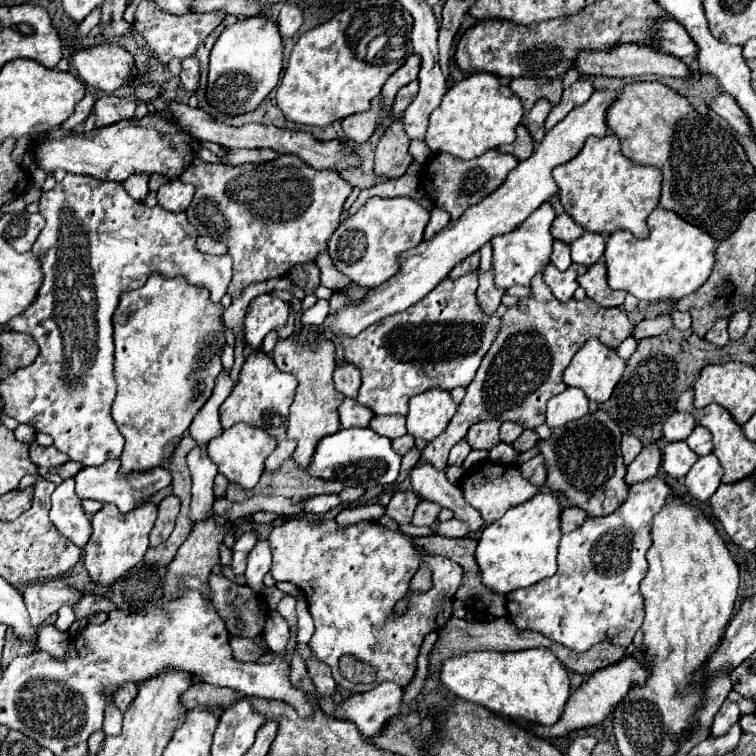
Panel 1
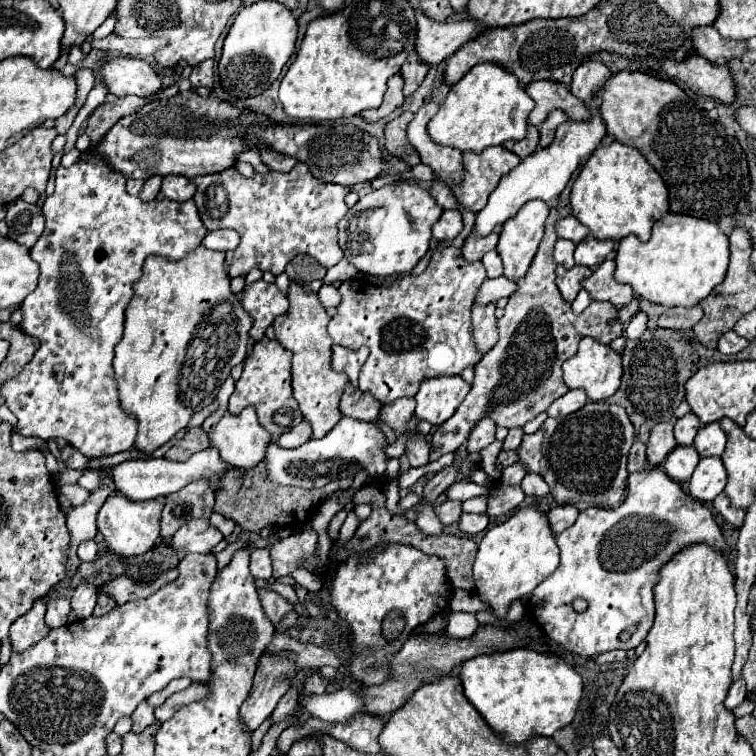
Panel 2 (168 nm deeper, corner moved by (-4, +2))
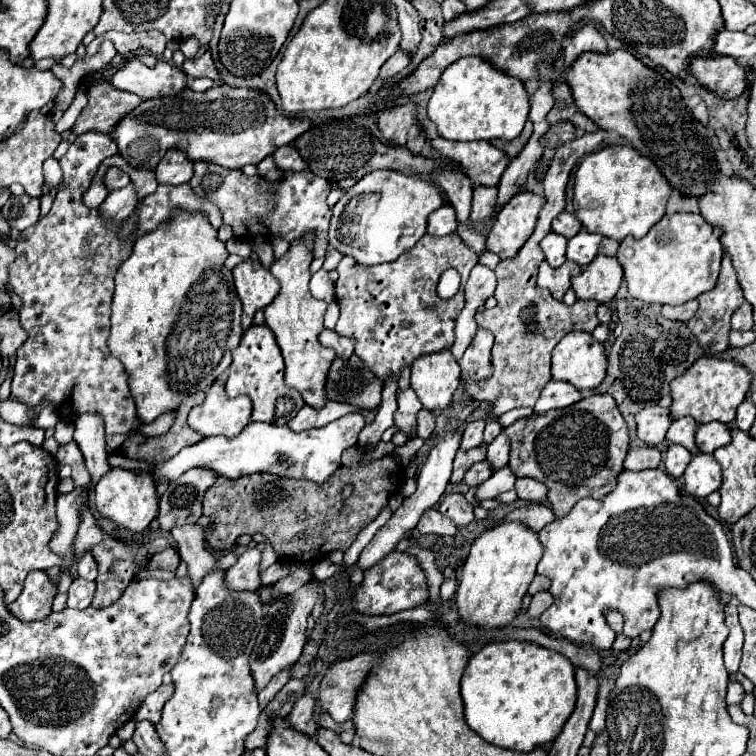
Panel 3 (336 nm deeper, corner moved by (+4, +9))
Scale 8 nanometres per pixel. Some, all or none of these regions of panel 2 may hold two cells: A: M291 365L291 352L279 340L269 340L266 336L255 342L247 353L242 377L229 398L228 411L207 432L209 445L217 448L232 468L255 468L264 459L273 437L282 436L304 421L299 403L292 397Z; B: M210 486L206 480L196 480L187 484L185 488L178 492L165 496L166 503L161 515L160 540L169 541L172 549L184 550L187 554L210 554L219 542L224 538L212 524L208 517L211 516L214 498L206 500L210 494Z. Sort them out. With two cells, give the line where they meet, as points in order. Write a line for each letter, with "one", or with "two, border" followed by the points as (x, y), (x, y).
A: two, border (228, 411), (239, 413), (248, 405), (252, 405), (259, 423), (272, 437)
B: two, border (207, 518), (205, 516), (192, 518), (182, 525), (171, 536), (169, 541)

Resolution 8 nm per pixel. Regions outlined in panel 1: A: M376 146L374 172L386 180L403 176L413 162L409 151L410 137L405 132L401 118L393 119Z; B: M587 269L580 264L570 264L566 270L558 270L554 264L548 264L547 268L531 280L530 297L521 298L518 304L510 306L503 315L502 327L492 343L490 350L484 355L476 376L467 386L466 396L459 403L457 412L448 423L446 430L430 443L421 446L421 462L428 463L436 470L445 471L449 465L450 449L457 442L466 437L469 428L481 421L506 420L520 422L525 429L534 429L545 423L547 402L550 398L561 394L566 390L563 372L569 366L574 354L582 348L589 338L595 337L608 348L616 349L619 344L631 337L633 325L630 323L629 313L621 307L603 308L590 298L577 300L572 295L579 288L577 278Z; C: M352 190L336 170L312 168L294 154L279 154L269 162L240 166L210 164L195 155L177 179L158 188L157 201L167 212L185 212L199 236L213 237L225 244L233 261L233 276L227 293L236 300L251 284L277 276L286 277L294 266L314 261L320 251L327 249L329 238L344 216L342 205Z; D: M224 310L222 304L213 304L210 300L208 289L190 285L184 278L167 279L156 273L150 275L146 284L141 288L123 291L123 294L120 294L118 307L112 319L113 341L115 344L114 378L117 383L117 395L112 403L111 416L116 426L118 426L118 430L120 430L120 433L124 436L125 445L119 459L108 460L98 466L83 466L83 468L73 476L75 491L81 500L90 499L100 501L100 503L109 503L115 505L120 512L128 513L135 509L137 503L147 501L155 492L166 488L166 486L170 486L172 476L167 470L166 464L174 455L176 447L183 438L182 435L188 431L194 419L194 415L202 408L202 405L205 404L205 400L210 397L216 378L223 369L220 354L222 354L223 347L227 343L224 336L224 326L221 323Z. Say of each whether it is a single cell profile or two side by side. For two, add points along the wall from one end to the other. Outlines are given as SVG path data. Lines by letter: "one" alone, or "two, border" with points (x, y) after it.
A: one
B: two, border (543, 272), (543, 282), (558, 299), (565, 301), (573, 297)
C: two, border (176, 179), (188, 182), (194, 189), (192, 199), (185, 211)
D: two, border (119, 458), (118, 472), (122, 476), (133, 472), (147, 471), (156, 467), (165, 467)

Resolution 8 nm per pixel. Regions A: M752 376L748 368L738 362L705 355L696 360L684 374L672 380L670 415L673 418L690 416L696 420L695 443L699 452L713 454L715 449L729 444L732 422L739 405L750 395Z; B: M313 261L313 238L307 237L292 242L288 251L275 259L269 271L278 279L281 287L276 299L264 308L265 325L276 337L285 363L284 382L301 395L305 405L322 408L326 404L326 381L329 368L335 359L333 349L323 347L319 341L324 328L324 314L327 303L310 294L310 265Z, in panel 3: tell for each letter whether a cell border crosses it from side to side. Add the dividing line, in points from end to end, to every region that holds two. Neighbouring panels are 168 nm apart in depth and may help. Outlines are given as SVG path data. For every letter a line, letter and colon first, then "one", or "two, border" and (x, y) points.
A: two, border (697, 424), (719, 420), (730, 425)
B: one

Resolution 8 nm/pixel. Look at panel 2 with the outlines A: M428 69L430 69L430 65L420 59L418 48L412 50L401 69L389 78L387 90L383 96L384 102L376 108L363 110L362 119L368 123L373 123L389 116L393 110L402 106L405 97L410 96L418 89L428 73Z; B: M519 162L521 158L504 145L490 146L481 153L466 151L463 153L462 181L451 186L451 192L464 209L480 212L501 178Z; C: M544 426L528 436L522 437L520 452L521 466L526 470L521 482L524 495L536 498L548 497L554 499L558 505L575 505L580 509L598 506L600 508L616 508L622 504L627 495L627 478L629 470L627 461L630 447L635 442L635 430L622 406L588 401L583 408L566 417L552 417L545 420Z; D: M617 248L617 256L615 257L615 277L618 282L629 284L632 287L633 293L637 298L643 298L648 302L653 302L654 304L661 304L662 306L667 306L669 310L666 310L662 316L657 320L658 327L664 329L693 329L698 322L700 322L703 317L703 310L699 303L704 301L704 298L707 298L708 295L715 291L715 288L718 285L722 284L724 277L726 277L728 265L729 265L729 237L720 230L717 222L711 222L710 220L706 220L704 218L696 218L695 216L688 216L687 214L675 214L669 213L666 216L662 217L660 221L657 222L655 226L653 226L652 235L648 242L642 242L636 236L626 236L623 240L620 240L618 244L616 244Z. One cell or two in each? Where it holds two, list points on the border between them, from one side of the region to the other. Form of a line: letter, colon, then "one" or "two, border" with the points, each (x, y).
A: two, border (399, 70), (404, 81), (402, 86), (404, 97)
B: one
C: two, border (527, 473), (537, 473), (549, 487), (549, 495)
D: two, border (698, 305), (694, 305), (691, 308), (682, 306), (672, 306), (669, 308)

